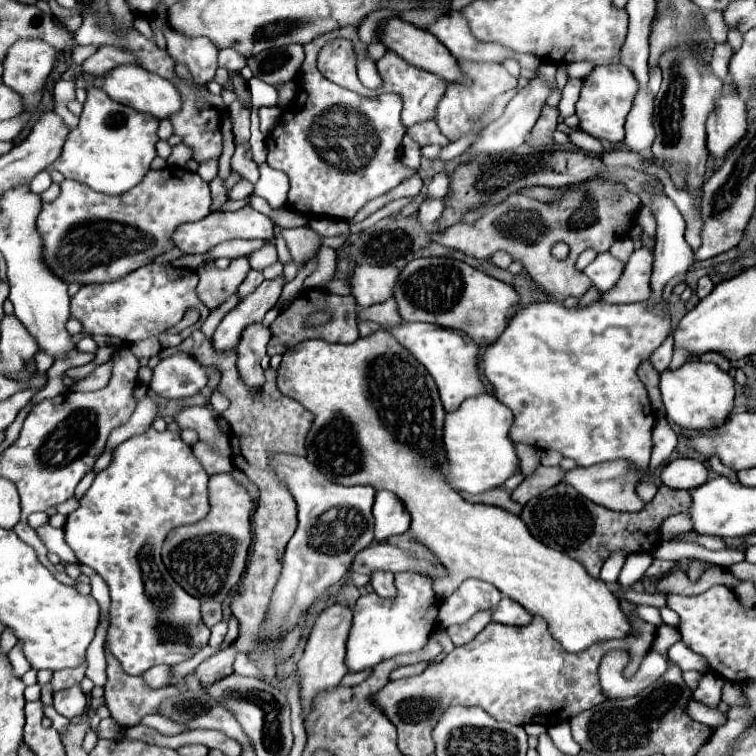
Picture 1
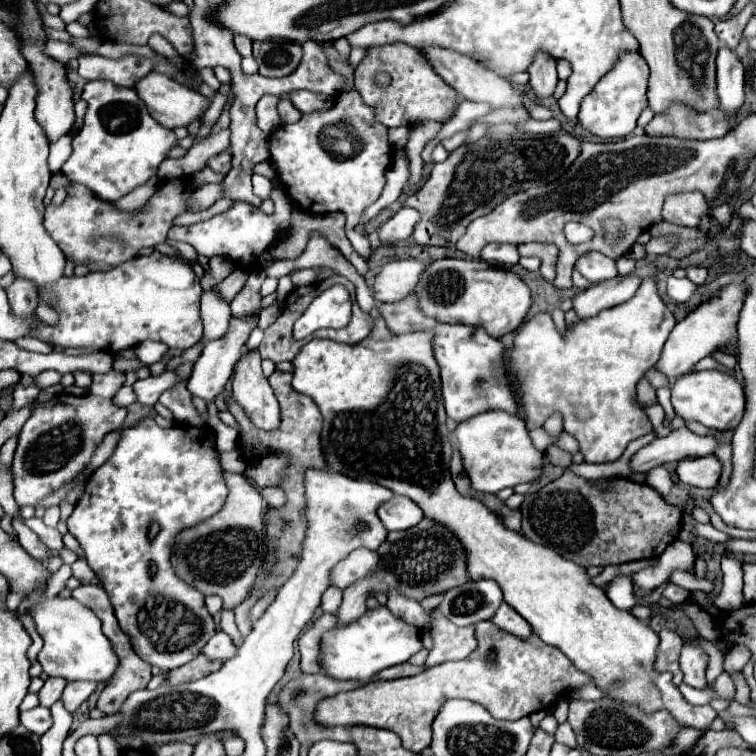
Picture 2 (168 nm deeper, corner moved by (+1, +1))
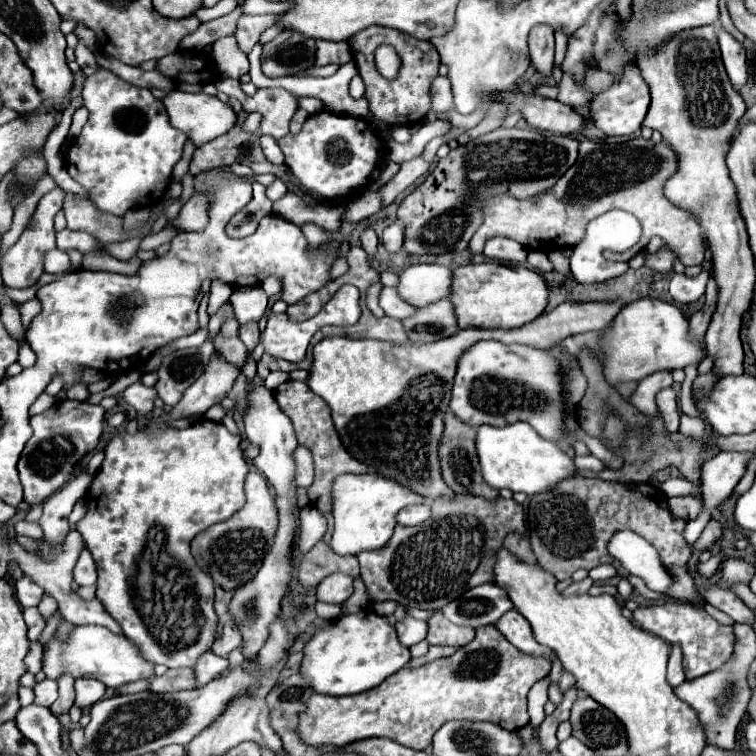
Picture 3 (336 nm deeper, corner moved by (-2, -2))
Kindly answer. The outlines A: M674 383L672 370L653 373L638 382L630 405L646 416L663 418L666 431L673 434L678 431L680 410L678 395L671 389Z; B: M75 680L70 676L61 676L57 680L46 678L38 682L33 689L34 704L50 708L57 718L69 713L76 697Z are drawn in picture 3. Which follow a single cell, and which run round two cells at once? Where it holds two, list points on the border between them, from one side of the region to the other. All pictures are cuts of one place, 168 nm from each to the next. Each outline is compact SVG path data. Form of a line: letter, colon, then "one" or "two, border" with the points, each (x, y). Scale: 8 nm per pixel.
A: two, border (670, 387), (663, 387), (655, 396), (655, 404), (659, 414)
B: two, border (57, 680), (57, 695), (50, 708)

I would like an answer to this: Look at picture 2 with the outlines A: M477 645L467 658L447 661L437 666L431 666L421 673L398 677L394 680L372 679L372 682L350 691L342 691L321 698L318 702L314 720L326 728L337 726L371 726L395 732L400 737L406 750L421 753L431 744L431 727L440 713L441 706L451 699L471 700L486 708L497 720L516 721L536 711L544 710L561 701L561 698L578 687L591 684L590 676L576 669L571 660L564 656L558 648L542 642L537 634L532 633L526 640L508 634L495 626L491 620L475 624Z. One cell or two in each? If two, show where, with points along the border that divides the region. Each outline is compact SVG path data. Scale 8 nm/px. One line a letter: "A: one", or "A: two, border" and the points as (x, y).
A: one

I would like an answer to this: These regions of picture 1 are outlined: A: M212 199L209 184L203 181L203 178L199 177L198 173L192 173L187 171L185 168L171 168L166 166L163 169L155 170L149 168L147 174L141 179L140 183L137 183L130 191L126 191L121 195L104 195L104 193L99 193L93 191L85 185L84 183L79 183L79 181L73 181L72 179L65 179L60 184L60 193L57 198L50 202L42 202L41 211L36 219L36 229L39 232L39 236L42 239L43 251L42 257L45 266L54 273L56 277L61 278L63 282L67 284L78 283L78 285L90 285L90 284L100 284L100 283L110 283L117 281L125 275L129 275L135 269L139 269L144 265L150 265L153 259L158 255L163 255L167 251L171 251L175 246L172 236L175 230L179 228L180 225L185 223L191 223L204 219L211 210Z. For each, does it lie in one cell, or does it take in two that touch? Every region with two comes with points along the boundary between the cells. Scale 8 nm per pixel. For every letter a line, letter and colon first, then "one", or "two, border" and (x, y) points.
A: one

